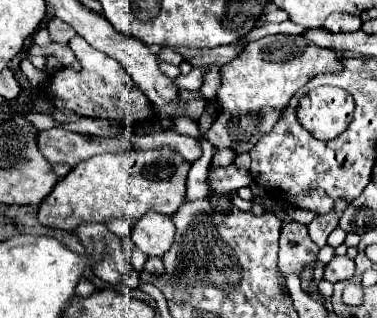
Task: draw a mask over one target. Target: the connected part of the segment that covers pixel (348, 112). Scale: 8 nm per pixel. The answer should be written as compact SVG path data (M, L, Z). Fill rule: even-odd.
M317 87L309 91L297 107L297 121L319 141L341 135L353 119L353 97L341 87Z

